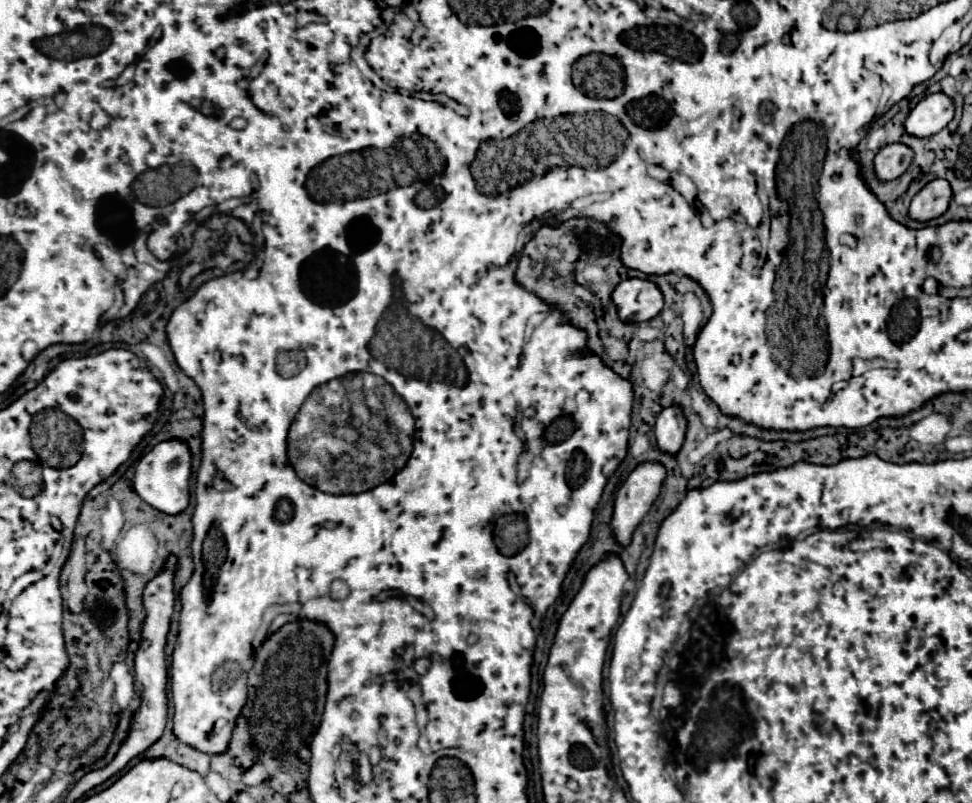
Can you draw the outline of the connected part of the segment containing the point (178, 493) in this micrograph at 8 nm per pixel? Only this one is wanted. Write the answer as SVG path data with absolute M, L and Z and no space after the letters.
M169 439L157 443L137 465L133 485L137 495L161 513L177 515L189 505L189 475L191 475L191 451L181 439Z

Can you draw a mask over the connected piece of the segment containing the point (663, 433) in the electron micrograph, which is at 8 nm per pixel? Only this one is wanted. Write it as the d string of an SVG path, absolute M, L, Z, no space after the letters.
M679 405L665 407L655 423L655 437L659 443L659 449L665 453L677 453L685 439L687 421L683 415L683 409Z

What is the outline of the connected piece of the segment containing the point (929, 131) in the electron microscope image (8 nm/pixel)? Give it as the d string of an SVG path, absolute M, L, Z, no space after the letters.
M931 93L923 97L905 121L907 133L915 137L929 137L947 127L955 115L953 99L945 93Z

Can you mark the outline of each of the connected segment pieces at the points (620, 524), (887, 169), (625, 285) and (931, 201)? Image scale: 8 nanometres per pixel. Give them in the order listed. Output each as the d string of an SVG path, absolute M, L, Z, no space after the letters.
M645 461L631 471L627 481L617 491L611 527L621 545L629 545L635 527L643 521L645 513L659 497L665 477L665 465Z
M903 143L885 145L875 157L875 173L881 181L897 179L913 161L913 149Z
M625 279L613 291L617 311L625 321L649 321L663 309L663 293L649 279Z
M941 177L933 179L911 201L909 215L917 221L935 219L947 211L951 197L953 197L953 191L951 191L949 181Z

